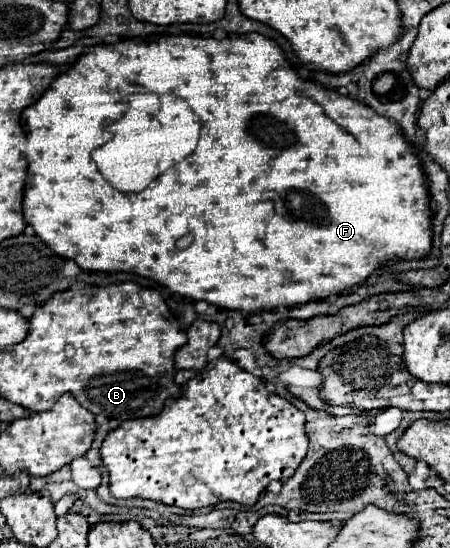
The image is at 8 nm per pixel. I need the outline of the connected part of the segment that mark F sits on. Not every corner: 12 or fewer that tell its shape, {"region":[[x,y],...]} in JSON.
{"region":[[262,34],[86,48],[26,222],[258,312],[432,248],[394,120]]}

